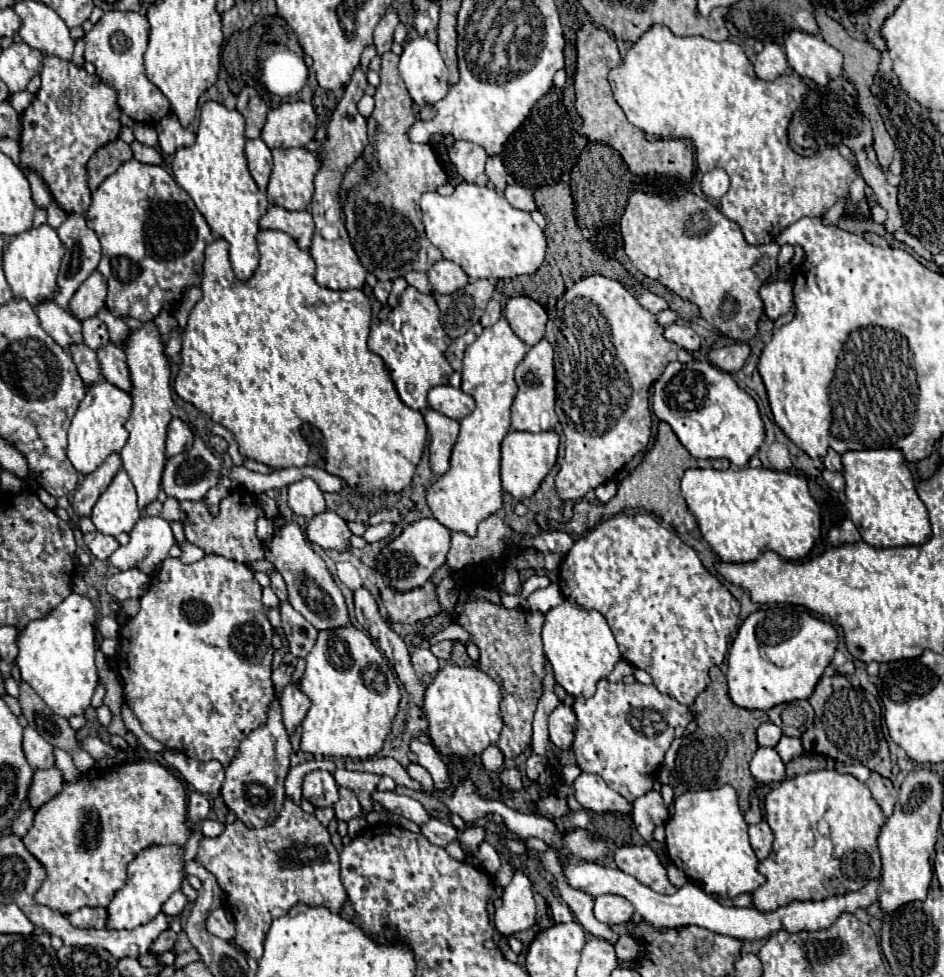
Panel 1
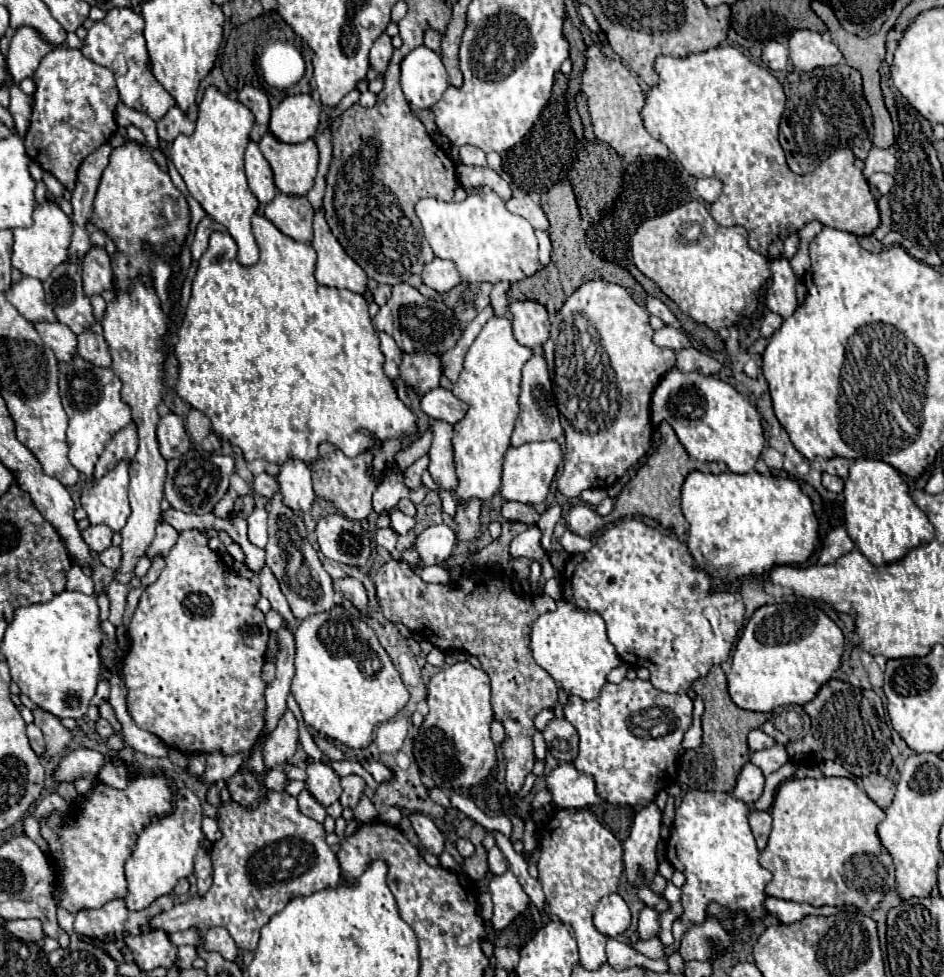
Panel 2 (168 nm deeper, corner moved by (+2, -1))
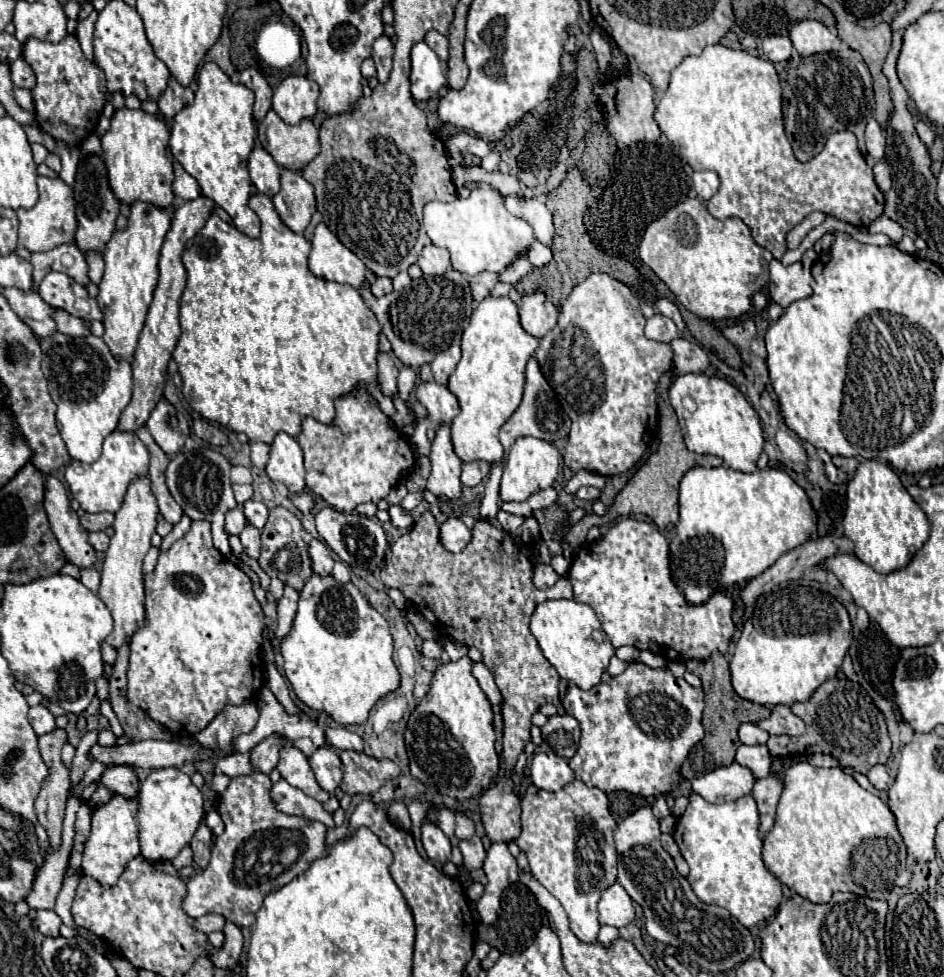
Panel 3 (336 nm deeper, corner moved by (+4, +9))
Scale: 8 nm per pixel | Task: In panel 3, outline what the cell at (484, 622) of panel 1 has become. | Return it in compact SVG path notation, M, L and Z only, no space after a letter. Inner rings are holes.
M425 511L421 519L409 529L409 533L401 535L391 545L391 555L385 561L385 567L381 569L381 581L387 589L399 589L405 599L409 599L417 611L437 629L441 637L451 637L465 645L475 645L481 655L485 667L491 671L501 695L503 695L503 761L507 765L507 771L503 777L493 783L489 789L485 789L479 795L479 813L483 827L487 831L487 837L493 841L513 841L521 833L521 805L519 797L513 791L511 773L517 763L517 757L523 753L523 747L529 743L529 729L531 729L531 715L539 711L545 703L559 703L559 673L555 667L543 657L541 649L537 647L535 637L529 631L529 619L539 603L549 599L571 599L571 583L567 577L561 577L553 587L541 590L537 589L531 581L533 565L529 561L529 549L517 547L517 543L511 539L509 533L503 529L497 529L495 525L479 519L475 527L471 529L473 537L469 545L461 553L449 553L439 543L439 525L435 523L433 515Z

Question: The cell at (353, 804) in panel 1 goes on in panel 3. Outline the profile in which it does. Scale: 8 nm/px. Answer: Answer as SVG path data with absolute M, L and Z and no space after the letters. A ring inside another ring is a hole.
M341 751L339 757L343 763L343 781L339 787L343 793L349 795L373 793L387 779L399 775L399 767L387 759L379 761L375 757L357 751Z

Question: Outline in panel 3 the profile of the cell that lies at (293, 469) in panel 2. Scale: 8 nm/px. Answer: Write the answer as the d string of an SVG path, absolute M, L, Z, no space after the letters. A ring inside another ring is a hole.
M279 433L271 443L271 459L267 463L267 475L271 481L283 483L291 495L299 495L305 489L305 467L301 447L287 433Z

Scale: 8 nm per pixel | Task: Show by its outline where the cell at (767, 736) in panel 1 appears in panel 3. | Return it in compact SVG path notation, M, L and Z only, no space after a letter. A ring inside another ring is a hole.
M743 723L739 727L739 739L745 745L763 745L763 743L767 743L767 737L769 737L769 733L765 733L755 723Z

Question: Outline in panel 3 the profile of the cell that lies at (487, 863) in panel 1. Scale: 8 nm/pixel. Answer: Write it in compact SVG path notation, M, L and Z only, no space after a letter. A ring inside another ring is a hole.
M473 835L471 839L463 839L459 841L459 849L463 853L463 863L469 869L479 869L483 865L485 859L485 847L481 843L481 839L477 835Z

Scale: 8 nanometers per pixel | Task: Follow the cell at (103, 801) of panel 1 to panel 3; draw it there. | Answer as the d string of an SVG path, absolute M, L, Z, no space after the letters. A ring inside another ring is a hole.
M113 795L105 805L95 807L91 817L91 835L85 841L83 865L81 871L85 877L93 877L101 887L109 889L117 883L119 875L125 871L125 865L139 855L139 839L137 839L137 797L125 799L121 795Z

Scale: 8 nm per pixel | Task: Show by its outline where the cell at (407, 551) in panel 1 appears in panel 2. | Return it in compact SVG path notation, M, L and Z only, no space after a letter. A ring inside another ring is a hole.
M441 523L441 525L425 529L417 537L417 543L415 543L415 549L421 555L419 565L439 565L439 563L443 563L447 557L451 557L455 545L457 545L457 537L455 537L455 531L449 525Z

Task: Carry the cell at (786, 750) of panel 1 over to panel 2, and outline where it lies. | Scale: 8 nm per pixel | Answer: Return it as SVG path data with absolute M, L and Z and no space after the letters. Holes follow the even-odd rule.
M775 745L771 749L763 749L763 751L755 751L755 753L751 753L751 759L749 759L749 763L759 767L763 775L777 771L787 761L789 761L789 757L781 745Z

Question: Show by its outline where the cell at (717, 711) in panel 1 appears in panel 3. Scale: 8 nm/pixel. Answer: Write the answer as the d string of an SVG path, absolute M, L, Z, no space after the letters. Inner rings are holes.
M713 653L707 661L687 661L685 665L693 675L699 675L699 679L703 681L703 691L705 691L705 709L703 709L705 737L698 743L701 745L703 743L705 759L709 759L705 763L711 763L711 767L703 773L706 774L716 768L727 767L735 761L735 751L739 747L739 737L737 737L739 725L745 721L761 721L763 717L769 717L769 709L737 697L737 693L731 687L729 663L721 653Z

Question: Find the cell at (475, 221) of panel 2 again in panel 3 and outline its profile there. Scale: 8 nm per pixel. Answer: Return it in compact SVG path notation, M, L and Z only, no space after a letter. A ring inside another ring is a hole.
M479 185L471 191L467 199L455 199L451 203L431 201L423 209L423 225L437 247L445 247L451 253L451 265L459 273L477 275L481 271L501 273L513 261L527 253L533 243L533 229L521 217L513 217L505 205L503 197L491 185Z

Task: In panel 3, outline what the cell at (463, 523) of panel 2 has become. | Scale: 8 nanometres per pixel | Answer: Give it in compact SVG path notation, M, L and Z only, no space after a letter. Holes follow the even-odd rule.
M465 463L463 473L461 473L461 483L463 487L477 487L485 475L489 475L489 465L487 463Z

